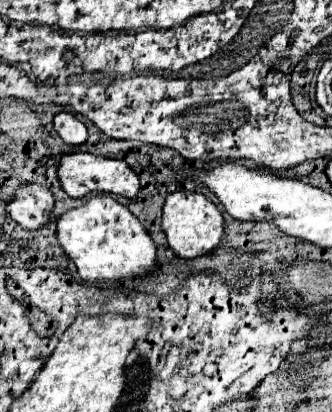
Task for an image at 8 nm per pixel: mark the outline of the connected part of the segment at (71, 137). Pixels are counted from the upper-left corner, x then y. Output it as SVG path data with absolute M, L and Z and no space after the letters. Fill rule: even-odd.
M58 112L54 116L54 130L58 132L58 136L66 142L66 144L84 144L86 142L86 126L70 112Z

